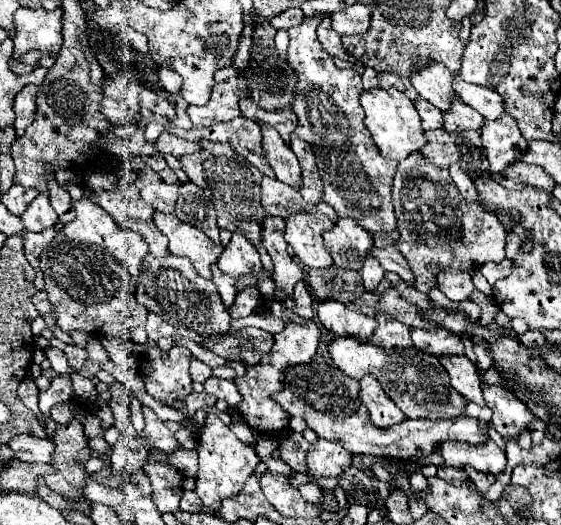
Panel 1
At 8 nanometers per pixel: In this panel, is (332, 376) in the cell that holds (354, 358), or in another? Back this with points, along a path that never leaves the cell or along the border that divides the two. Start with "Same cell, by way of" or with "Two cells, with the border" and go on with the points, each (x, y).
Two cells, with the border (332, 339), (328, 345), (332, 361), (348, 377), (359, 380)

